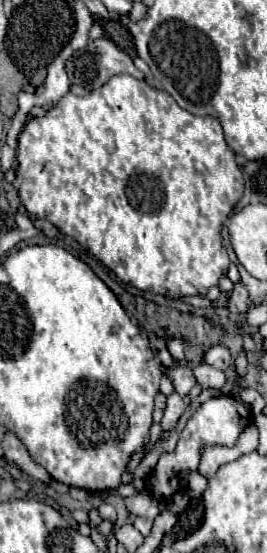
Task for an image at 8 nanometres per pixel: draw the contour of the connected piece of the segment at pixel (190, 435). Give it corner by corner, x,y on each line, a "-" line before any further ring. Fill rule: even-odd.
217,396
207,400
205,404
199,406
199,410
191,416
191,420
187,422
185,430
181,432
181,438
177,442
177,448
173,454
163,454
157,462
157,468
153,472
153,492
165,500
169,500
177,490
179,490
179,472
181,470
197,470
199,466
199,448
207,446
207,444
235,444
235,440
239,438
239,434
243,432
243,428
249,424
249,408
233,398
233,396
-
165,476
165,484
159,482
159,478

